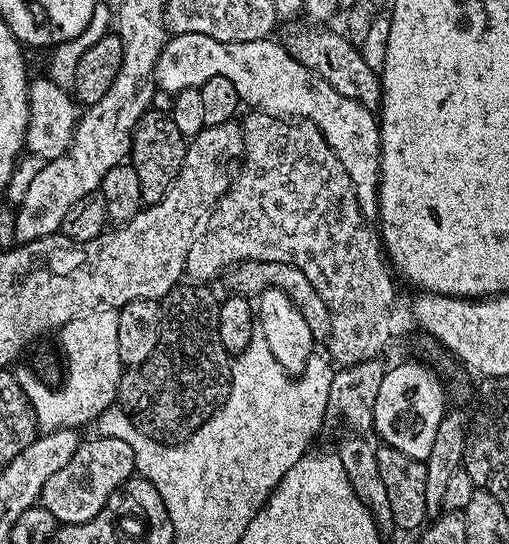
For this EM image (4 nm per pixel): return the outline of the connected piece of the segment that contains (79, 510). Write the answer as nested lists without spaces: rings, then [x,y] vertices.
[[[92,436],[89,442],[88,439],[81,441],[74,456],[70,456],[70,464],[58,468],[58,472],[46,480],[40,493],[40,502],[54,515],[57,523],[69,526],[82,524],[98,516],[106,500],[110,500],[116,489],[135,474],[134,452],[126,440]]]

